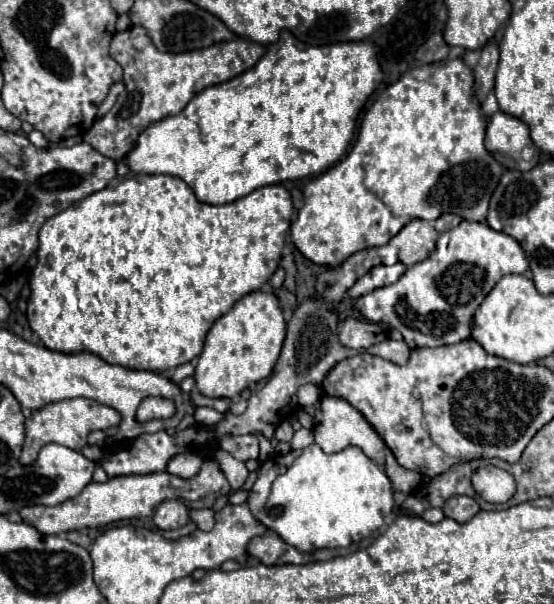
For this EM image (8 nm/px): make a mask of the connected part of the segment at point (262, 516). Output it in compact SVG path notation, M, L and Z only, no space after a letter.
M310 444L282 472L274 460L264 462L258 468L258 478L248 492L246 504L262 526L276 532L286 544L298 548L298 552L310 554L320 548L348 548L372 536L388 522L394 506L394 492L386 472L360 448L348 446L342 452L324 454L318 444Z

